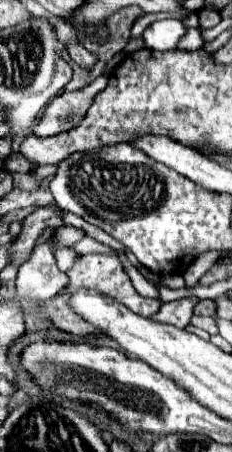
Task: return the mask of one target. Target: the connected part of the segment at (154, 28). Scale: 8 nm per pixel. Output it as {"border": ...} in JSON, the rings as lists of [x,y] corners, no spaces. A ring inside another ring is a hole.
{"border":[[[162,19],[162,21],[150,23],[144,29],[142,39],[148,49],[170,51],[170,49],[176,49],[176,43],[182,35],[184,35],[184,25],[178,19]]]}

